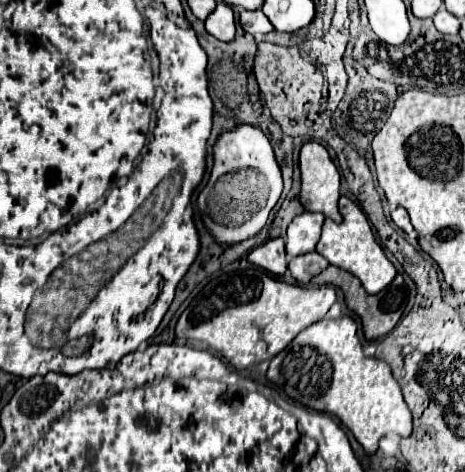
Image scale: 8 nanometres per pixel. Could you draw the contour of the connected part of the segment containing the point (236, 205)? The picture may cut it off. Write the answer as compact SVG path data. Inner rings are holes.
M239 123L231 131L223 131L213 145L213 169L207 185L197 197L199 215L219 245L235 245L261 233L269 211L277 205L283 191L281 167L267 135L249 123ZM223 179L223 189L217 187Z

